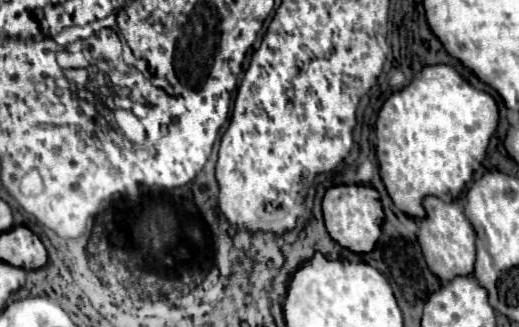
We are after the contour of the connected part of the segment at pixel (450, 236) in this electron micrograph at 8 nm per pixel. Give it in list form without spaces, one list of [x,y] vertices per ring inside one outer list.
[[[436,196],[424,198],[426,218],[418,230],[418,242],[424,254],[428,268],[440,278],[440,282],[450,282],[456,276],[468,276],[474,270],[476,246],[474,246],[474,230],[472,224],[466,220],[462,208],[456,202],[442,202]]]

